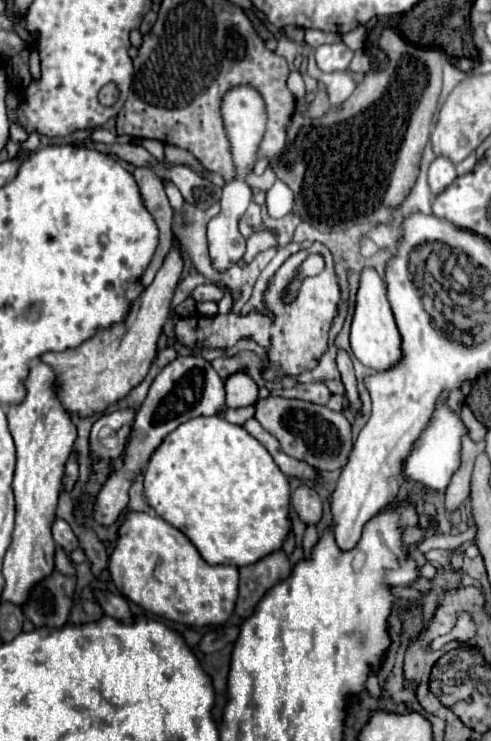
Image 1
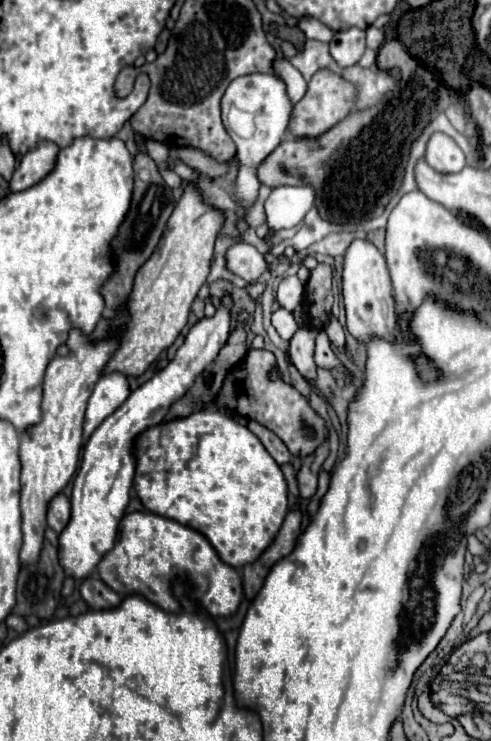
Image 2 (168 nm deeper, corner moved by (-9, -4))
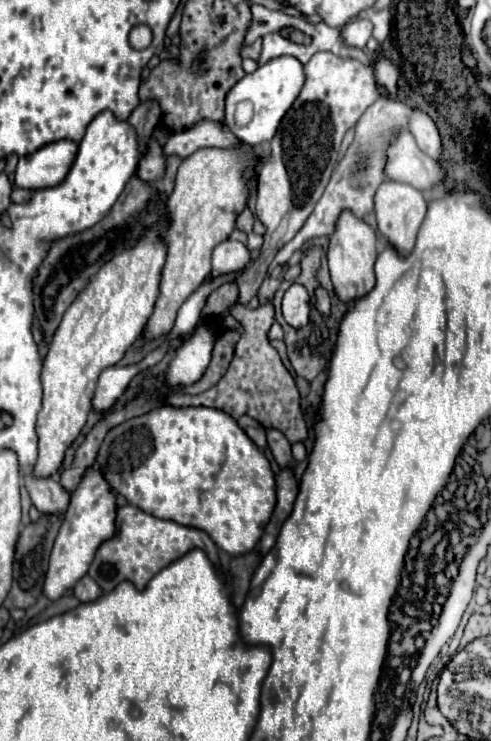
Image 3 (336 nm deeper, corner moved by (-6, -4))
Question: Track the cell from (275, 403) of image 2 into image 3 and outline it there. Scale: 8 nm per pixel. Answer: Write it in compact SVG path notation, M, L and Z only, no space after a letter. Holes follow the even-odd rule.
M267 300L265 304L261 304L255 310L249 306L243 306L243 304L233 304L231 314L243 324L243 334L235 348L235 356L233 356L233 362L231 362L227 374L219 380L219 384L215 384L207 392L201 392L195 396L173 394L167 400L167 404L171 404L171 406L211 406L211 408L219 408L219 410L227 412L235 420L239 416L247 414L247 416L255 418L257 422L261 422L265 428L281 430L291 444L303 442L307 438L307 424L303 420L303 412L299 406L299 392L297 392L295 380L289 374L289 370L283 366L277 350L269 344L269 338L267 338L267 332L273 324L273 314L275 314L271 300Z

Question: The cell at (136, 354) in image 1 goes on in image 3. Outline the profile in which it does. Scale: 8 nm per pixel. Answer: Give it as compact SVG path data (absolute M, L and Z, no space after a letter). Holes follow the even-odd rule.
M239 144L237 148L201 148L181 162L177 180L175 180L175 188L167 202L167 224L169 226L163 234L163 240L165 240L169 252L167 252L167 262L165 262L163 274L161 274L161 294L157 298L155 312L145 326L147 338L157 338L157 336L169 334L175 324L175 316L177 316L177 310L181 308L181 304L211 274L211 252L217 244L225 242L231 236L231 232L235 230L237 216L247 208L249 198L251 198L249 182L257 178L259 162L261 160L257 158L255 148L249 148L249 144Z

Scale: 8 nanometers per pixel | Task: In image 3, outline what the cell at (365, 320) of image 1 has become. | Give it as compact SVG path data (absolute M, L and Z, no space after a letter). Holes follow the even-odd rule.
M343 210L333 234L329 236L329 248L327 248L327 262L331 272L331 282L335 288L335 294L345 302L351 304L353 300L365 296L375 280L373 280L373 264L377 258L377 234L375 230L357 218L351 210Z

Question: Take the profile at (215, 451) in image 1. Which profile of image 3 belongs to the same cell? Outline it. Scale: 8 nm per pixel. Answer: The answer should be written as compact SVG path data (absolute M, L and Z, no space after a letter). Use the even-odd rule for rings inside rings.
M165 404L143 416L125 420L107 432L97 452L97 464L111 490L121 494L129 504L139 506L155 518L205 530L231 556L255 548L275 506L275 478L269 460L237 422L217 408L173 408Z

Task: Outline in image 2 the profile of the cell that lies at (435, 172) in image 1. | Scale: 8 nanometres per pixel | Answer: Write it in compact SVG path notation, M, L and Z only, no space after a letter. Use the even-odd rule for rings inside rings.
M434 134L428 140L426 160L432 168L436 168L436 172L448 172L448 174L460 172L466 166L464 152L446 134Z

